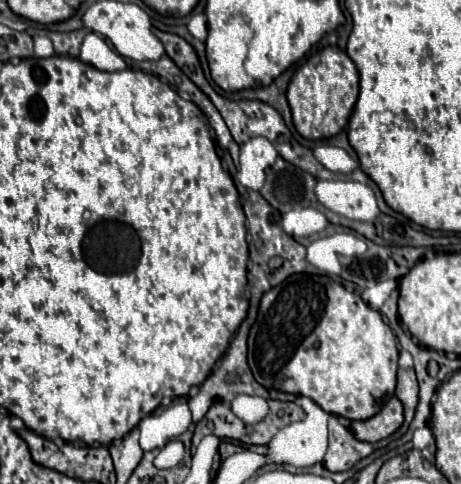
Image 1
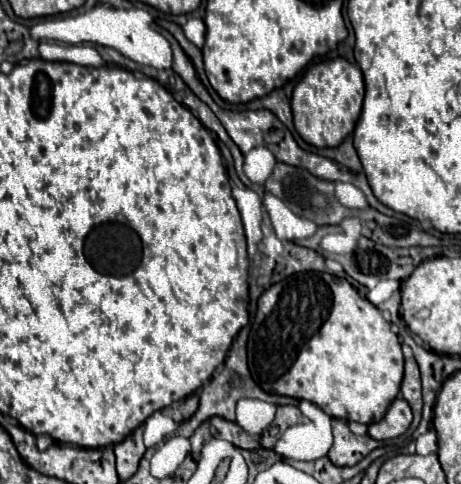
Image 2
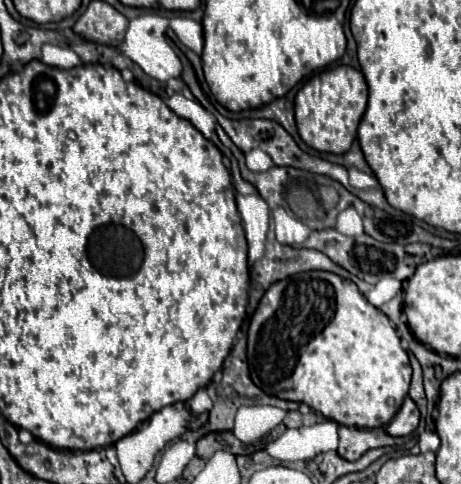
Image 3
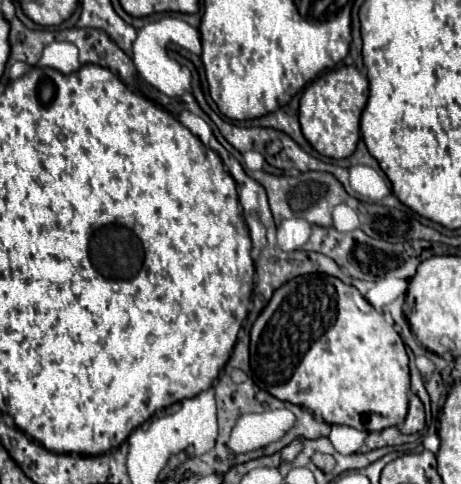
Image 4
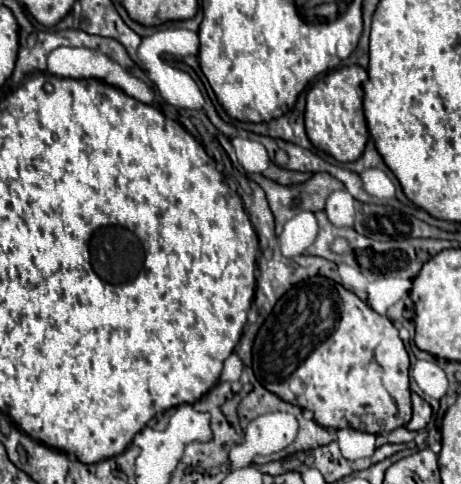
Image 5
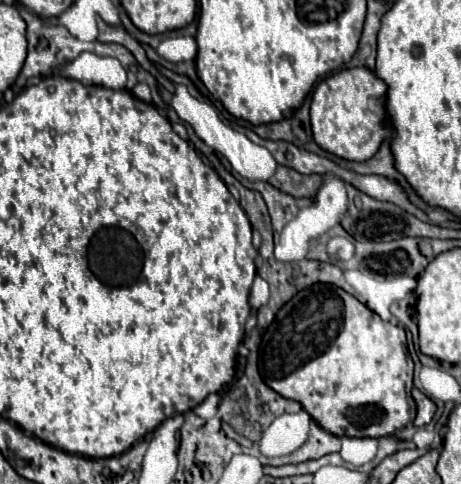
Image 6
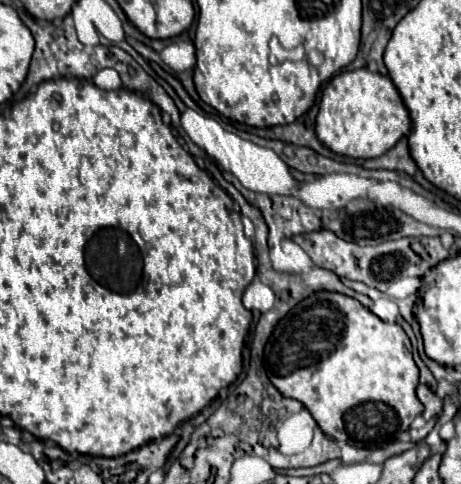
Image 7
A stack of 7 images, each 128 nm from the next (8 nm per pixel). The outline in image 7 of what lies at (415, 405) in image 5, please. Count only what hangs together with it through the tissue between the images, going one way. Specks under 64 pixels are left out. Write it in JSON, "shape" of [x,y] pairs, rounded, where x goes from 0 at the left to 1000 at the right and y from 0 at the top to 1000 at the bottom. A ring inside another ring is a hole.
{"shape":[[[911,793],[902,802],[902,818],[920,835],[920,851],[915,851],[920,868],[933,868],[933,864],[941,864],[941,860],[950,860],[959,851],[959,826],[928,798]]]}

